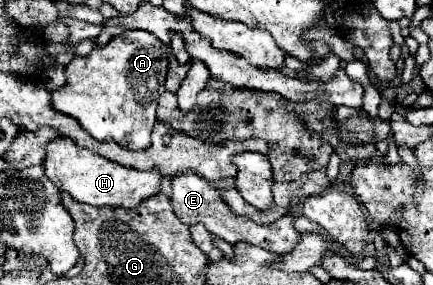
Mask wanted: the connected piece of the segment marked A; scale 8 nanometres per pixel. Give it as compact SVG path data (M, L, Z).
M125 31L87 57L73 57L65 67L65 77L65 85L51 93L55 111L77 119L97 141L113 137L133 149L149 147L157 99L165 91L167 77L167 51L157 37L147 31Z

